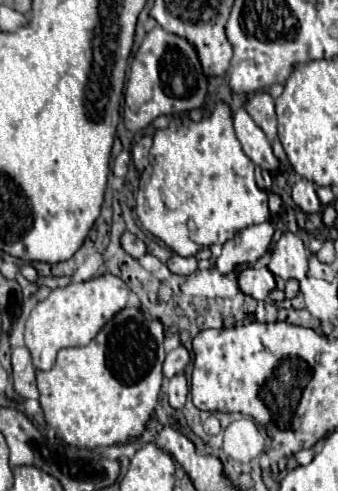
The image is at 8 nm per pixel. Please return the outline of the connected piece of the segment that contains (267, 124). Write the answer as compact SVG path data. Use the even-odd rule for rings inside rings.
M258 92L254 94L246 104L244 104L246 112L252 116L252 120L264 130L276 158L280 162L286 164L286 154L282 150L282 144L278 140L278 134L276 134L276 112L274 112L274 98L268 94L268 92Z

